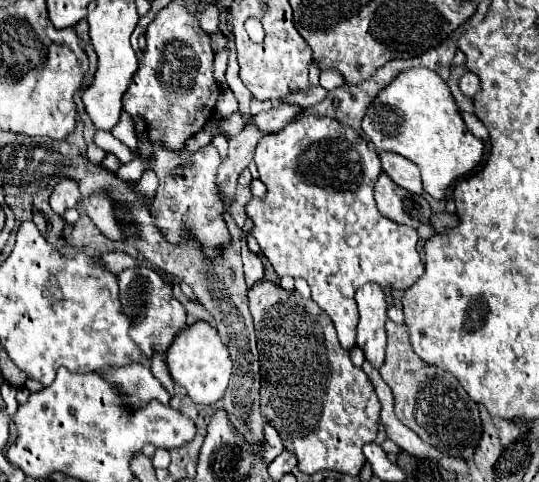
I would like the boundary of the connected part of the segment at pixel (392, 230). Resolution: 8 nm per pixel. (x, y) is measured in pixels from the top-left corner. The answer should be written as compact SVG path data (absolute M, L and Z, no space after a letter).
M301 115L297 119L293 119L291 123L287 123L279 133L273 133L273 135L267 135L259 141L257 149L255 149L255 163L257 163L257 169L259 169L259 179L267 185L269 193L263 197L263 199L251 199L251 203L247 205L247 215L253 219L255 227L251 231L251 235L257 239L257 243L261 245L261 251L263 255L271 261L273 269L277 271L279 277L303 277L309 287L311 287L311 293L313 293L313 301L331 317L335 329L337 329L337 335L339 335L339 341L341 341L341 347L343 349L351 349L355 345L355 331L357 331L357 321L359 321L359 315L357 315L357 303L355 303L355 291L357 287L373 281L373 283L379 283L381 287L411 287L415 283L415 279L423 273L423 263L421 263L421 255L417 251L417 231L409 225L399 225L387 217L381 217L377 205L375 205L375 199L373 199L373 185L381 173L381 161L379 161L379 153L373 151L369 147L369 143L353 129L353 127L347 127L347 125L341 125L339 121L335 119L329 119L329 117L323 117L319 119L317 115Z

